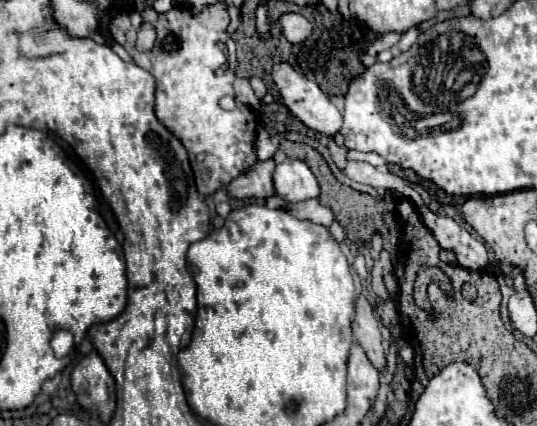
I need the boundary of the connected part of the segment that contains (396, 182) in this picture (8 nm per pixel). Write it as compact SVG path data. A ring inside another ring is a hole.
M348 161L343 169L343 175L353 179L353 181L359 181L359 183L367 183L367 185L373 185L373 187L387 187L387 189L393 189L397 191L399 195L411 199L417 207L423 207L425 201L421 199L421 195L407 185L405 179L401 177L395 177L391 173L383 173L379 169L375 169L373 165L365 163L363 161Z

